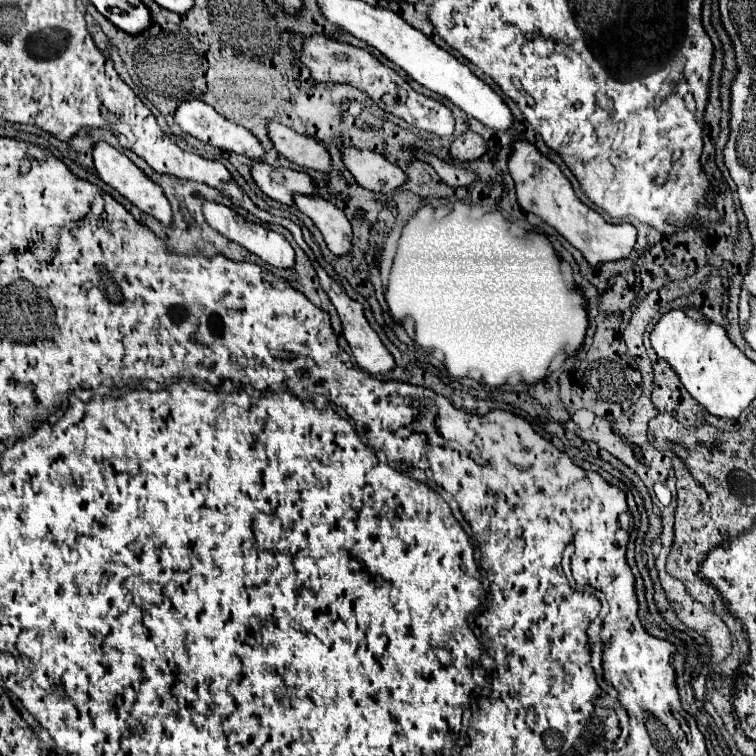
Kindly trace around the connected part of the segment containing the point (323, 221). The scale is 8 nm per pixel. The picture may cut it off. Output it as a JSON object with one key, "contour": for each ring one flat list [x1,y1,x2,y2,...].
{"contour":[[295,196,295,206,313,220,313,224,321,230,327,248,335,256,345,256,351,252,351,224,347,216,317,196]]}

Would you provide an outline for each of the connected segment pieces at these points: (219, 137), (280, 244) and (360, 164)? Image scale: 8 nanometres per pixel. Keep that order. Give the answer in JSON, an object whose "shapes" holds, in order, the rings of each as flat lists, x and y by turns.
{"shapes":[[[187,100,187,102,183,102,183,104,177,108,177,112,175,112,175,122,181,126,183,132,195,136,195,138,201,140,201,142,207,142,207,144,217,146,217,148,233,150,233,152,237,152,237,154,245,154,247,158,251,158,251,160,255,160,255,162,261,162,261,158,263,158,263,146,261,146,261,142,259,142,249,130,245,130,245,128,239,126,239,124,229,122,227,118,223,118,221,114,217,114,217,112,215,112,209,104,205,104,205,102,199,102,199,100]],[[203,200,203,208,201,210,203,210,203,216,205,216,205,220,207,220,207,224,211,228,215,228,217,232,221,232,225,238,241,244,243,248,247,248,249,252,253,252,255,256,259,256,263,262,267,262,271,266,277,266,277,268,291,268,293,266,295,254,293,254,293,248,285,240,283,234,279,234,279,232,275,232,271,228,265,228,261,224,255,224,255,222,251,222,251,226,249,226,249,222,245,224,245,220,241,220,235,210,231,210,229,206,223,206,219,202]],[[341,144,341,152,349,172,367,190,389,194,407,182,405,172,399,166,391,164,383,154,371,150,357,150,345,144]]]}

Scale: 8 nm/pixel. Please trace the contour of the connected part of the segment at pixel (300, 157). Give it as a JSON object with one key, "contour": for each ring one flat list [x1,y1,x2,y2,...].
{"contour":[[269,122,269,136,273,140,273,148,279,154,283,154,287,160,303,168,311,168,317,172,329,172,331,156,317,138,297,134,295,130,279,122]]}

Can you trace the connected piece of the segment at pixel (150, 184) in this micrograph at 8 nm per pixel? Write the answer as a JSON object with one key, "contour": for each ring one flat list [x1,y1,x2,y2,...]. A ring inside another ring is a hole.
{"contour":[[95,142,95,146,93,146,93,164,95,164,95,170,97,170,99,178,105,184,113,186,119,194,123,194,127,200,131,200,139,210,155,216,159,222,163,222,167,226,171,224,171,206,169,206,161,186,155,184,151,178,147,178,125,154,121,154,119,150,115,150,113,146,109,146,105,142]]}

